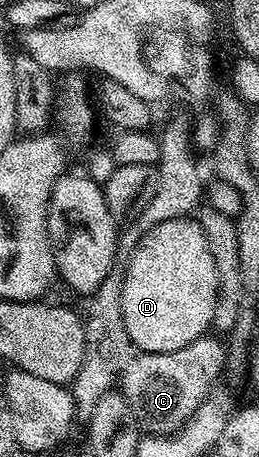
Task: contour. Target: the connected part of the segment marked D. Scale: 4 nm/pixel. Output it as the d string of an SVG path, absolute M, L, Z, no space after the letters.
M196 219L159 222L135 246L123 273L123 322L134 349L142 352L170 352L179 350L210 331L217 297L215 258L207 246L207 238Z

